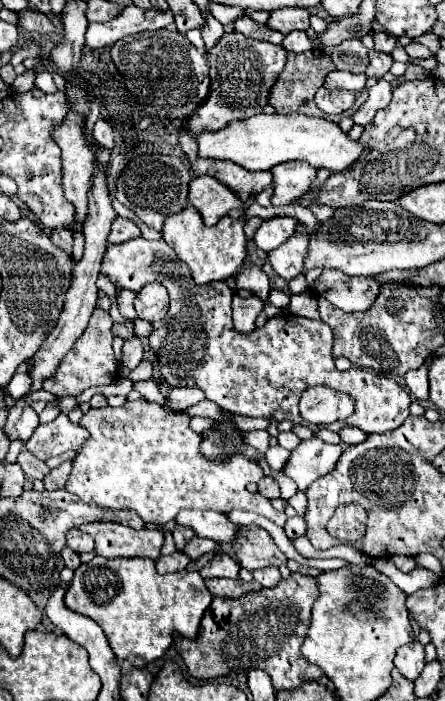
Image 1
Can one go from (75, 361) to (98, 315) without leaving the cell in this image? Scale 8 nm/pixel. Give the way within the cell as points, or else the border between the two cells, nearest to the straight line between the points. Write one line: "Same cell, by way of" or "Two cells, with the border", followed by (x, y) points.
Same cell, by way of (92, 339)

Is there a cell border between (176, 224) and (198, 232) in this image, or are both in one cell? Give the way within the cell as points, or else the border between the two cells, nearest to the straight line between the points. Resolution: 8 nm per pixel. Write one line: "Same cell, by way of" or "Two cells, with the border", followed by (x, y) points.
Same cell, by way of (182, 231)

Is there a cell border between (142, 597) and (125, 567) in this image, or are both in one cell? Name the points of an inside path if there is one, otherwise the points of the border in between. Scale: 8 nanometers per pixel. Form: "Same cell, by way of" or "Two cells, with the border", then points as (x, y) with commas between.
Same cell, by way of (138, 577)

